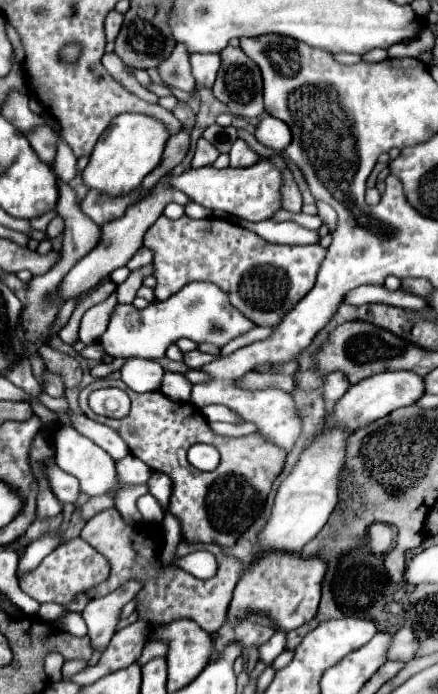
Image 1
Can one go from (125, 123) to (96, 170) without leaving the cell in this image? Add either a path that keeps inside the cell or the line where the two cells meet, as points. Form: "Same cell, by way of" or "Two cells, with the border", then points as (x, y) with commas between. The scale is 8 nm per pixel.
Same cell, by way of (114, 162)

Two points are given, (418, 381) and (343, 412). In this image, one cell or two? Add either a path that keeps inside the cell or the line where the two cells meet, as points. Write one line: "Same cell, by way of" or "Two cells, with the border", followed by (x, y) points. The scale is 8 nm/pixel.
Same cell, by way of (387, 384)

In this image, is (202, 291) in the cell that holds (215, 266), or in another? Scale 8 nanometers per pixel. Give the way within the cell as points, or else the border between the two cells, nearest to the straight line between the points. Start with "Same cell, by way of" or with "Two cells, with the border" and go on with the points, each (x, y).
Two cells, with the border (164, 301), (170, 298), (170, 296), (177, 294), (190, 282), (204, 281), (216, 284), (218, 288), (226, 292), (229, 296), (229, 301), (237, 310)

